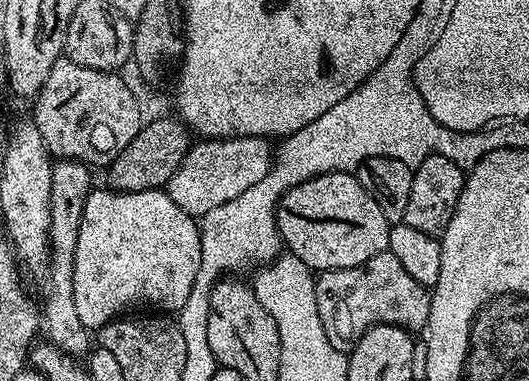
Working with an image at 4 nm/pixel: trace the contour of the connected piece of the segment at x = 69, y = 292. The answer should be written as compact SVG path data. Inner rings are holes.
M59 160L53 165L53 184L49 188L49 236L51 237L51 263L47 266L45 281L47 281L47 300L41 304L41 326L47 330L46 341L55 346L63 354L72 356L83 356L92 349L93 334L81 319L76 311L73 288L73 268L77 256L77 232L81 228L81 216L85 212L85 200L90 196L93 183L91 183L92 167L85 162L73 162L70 160Z

